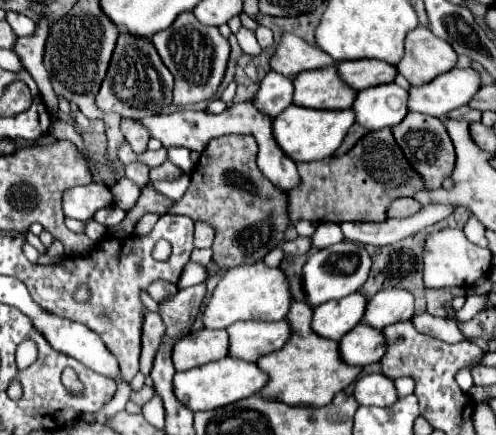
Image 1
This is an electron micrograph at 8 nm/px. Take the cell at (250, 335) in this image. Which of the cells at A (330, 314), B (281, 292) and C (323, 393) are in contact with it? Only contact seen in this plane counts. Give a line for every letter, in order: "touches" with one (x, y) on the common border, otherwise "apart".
A: apart
B: touches (255, 321)
C: touches (285, 343)

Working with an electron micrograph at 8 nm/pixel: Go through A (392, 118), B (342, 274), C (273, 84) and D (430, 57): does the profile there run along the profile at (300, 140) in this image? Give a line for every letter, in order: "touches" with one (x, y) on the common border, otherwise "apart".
A: touches (355, 114)
B: apart
C: touches (282, 110)
D: apart

